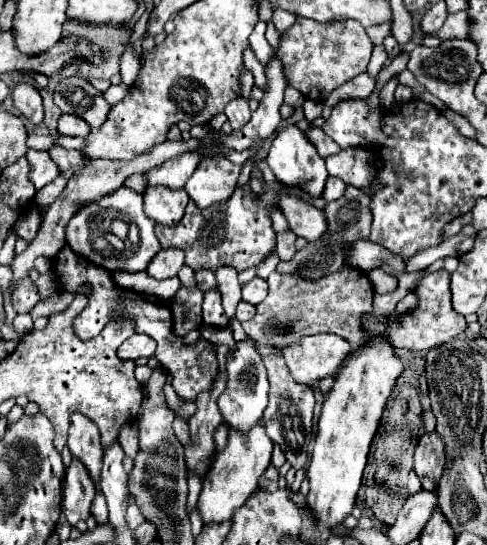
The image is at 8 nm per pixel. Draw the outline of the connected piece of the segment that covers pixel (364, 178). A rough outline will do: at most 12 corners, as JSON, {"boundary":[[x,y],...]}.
{"boundary":[[349,147],[325,157],[331,177],[361,189],[377,175],[369,151]]}

